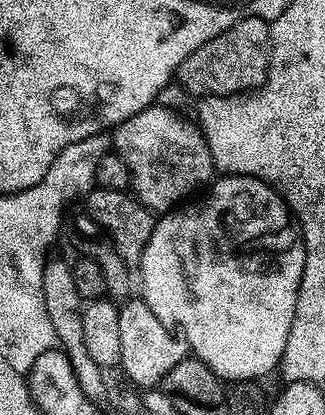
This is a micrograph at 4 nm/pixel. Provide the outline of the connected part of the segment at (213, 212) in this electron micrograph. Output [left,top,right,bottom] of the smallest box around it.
[136,174,306,382]

